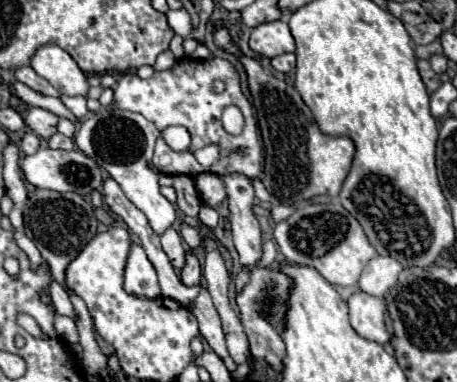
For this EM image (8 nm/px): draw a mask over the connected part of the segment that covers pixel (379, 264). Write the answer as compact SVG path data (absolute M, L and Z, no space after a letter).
M375 256L363 270L359 278L359 288L371 296L383 296L395 282L399 272L403 270L401 262L391 256Z

